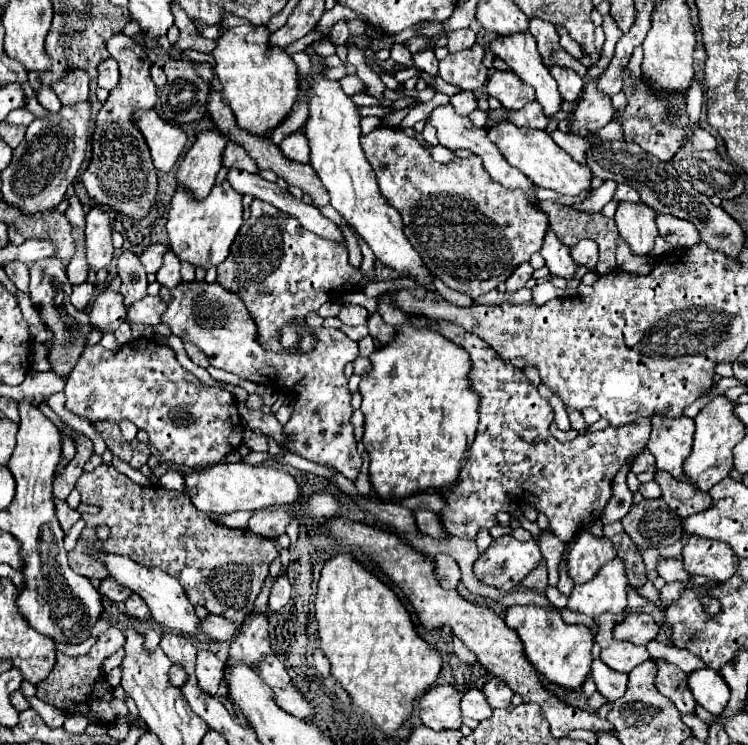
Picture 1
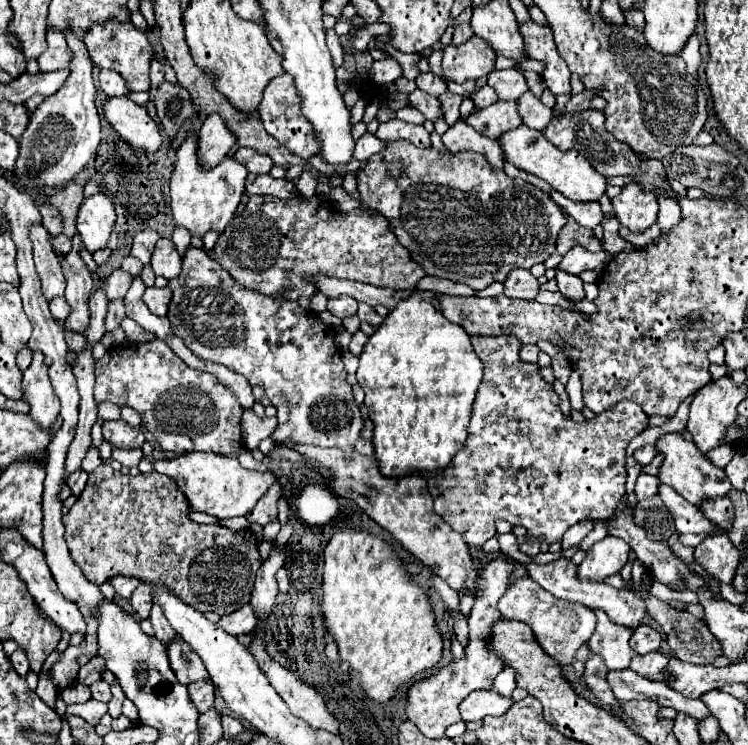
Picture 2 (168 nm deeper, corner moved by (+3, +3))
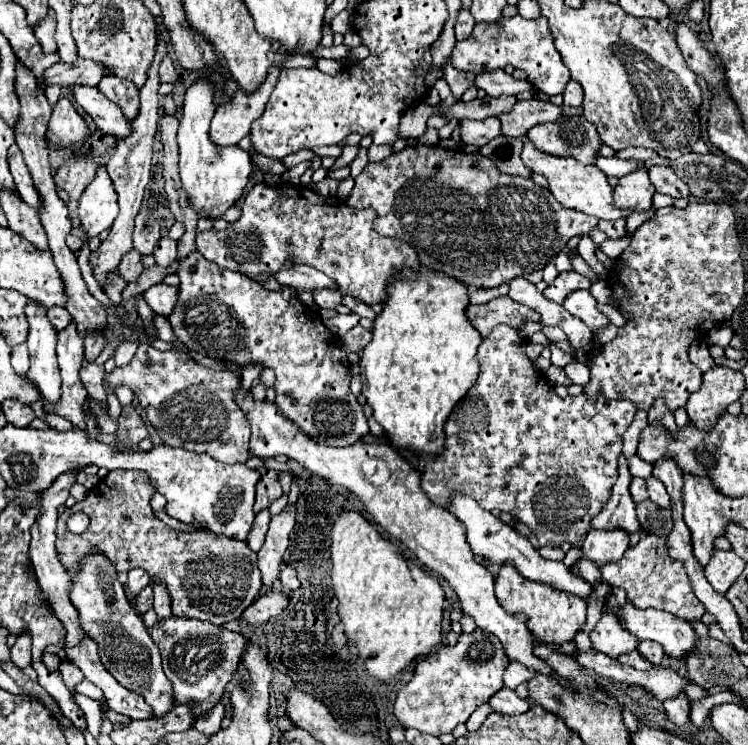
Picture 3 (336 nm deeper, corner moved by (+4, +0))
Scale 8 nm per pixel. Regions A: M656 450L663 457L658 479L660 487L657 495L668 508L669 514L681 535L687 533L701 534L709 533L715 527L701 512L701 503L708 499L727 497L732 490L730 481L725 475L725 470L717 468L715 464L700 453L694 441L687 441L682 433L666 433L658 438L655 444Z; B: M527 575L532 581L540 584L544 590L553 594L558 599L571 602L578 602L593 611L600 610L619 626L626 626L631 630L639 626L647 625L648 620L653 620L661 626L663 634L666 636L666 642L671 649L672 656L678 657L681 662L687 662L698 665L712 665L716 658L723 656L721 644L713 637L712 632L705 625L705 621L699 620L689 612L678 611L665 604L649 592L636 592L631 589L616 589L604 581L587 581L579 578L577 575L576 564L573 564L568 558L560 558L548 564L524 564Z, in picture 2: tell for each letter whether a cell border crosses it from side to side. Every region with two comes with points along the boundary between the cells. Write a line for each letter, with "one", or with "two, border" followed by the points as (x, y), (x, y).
A: two, border (660, 483), (669, 485), (696, 508), (700, 509)
B: two, border (637, 592), (636, 594), (645, 603), (650, 619)

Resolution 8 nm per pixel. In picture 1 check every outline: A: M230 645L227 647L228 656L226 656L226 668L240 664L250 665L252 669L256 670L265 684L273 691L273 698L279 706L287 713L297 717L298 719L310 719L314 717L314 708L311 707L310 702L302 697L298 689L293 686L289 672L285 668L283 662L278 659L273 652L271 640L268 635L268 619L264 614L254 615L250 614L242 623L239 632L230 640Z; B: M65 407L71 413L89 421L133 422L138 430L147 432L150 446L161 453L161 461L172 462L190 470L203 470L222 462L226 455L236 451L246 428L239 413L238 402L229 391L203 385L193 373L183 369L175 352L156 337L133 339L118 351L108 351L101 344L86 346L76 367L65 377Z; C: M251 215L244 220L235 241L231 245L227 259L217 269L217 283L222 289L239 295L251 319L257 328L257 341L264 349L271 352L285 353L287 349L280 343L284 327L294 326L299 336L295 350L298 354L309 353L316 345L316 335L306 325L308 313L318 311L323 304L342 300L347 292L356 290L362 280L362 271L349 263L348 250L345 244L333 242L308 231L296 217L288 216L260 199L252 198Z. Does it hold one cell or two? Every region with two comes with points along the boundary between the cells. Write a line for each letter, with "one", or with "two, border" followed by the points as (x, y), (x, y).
A: one
B: one
C: one

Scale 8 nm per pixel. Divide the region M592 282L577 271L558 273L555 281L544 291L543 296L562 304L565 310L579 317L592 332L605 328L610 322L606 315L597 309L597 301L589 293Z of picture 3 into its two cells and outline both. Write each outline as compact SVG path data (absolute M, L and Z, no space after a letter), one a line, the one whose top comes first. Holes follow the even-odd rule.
M574 270L565 271L558 273L555 281L543 291L543 296L555 303L563 304L568 293L577 289L589 290L591 284L591 280L581 273Z
M577 289L568 293L562 307L579 317L592 332L602 330L610 323L606 315L597 309L597 301L588 290Z

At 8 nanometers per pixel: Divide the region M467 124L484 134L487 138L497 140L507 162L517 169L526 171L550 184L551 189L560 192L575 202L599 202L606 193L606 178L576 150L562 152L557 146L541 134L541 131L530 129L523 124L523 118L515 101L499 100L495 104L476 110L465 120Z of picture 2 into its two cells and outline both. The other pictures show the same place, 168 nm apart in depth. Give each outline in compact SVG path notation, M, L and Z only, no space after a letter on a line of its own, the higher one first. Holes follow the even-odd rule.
M499 100L495 104L476 110L465 120L467 124L492 140L500 139L501 135L523 124L523 118L515 101Z
M522 124L515 130L510 130L501 135L498 143L503 150L507 162L517 169L526 171L538 178L542 178L550 184L551 189L560 192L569 200L575 202L599 202L601 196L606 193L606 178L602 176L593 166L576 150L562 152L557 146L541 134L541 131L530 129Z

